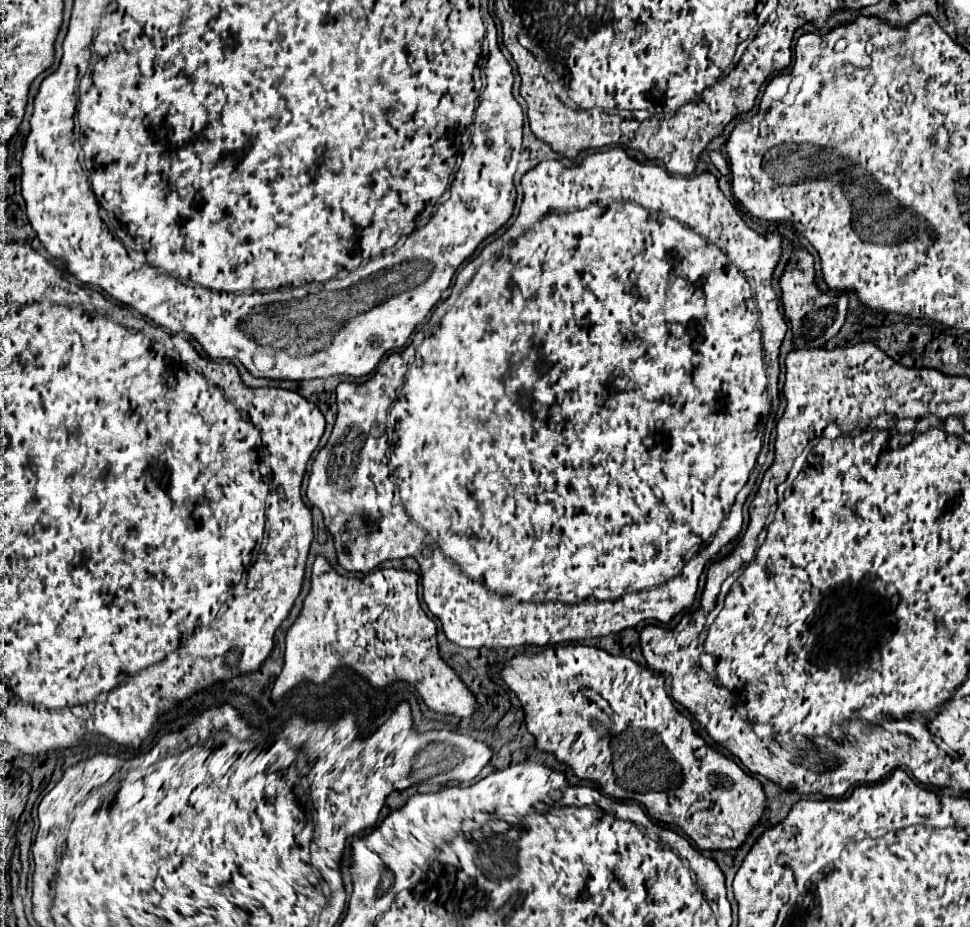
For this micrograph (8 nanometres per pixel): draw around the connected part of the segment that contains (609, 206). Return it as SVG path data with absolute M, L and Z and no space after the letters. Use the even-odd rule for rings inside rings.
M611 148L611 150L603 150L603 152L597 152L597 154L591 154L583 160L581 166L575 166L575 168L565 168L561 162L557 160L547 160L547 162L541 162L539 166L535 166L533 170L529 170L523 180L523 204L521 204L521 212L519 216L515 218L515 222L509 226L509 230L499 238L495 240L493 244L487 244L483 248L483 252L471 260L457 276L453 288L451 288L451 296L439 304L433 312L433 316L429 318L427 324L421 326L421 330L413 336L411 340L411 346L407 346L405 350L401 352L393 352L389 354L377 368L377 372L369 378L369 382L363 382L363 384L355 384L355 382L343 382L337 386L337 406L339 406L339 414L337 414L337 422L335 422L335 428L333 428L333 434L327 442L327 446L315 456L313 460L313 468L311 468L311 478L309 478L309 488L307 488L307 498L311 500L311 504L315 504L321 512L323 512L323 522L329 530L329 534L333 536L335 540L335 550L337 550L337 562L341 568L345 568L347 572L361 572L361 574L367 574L371 572L373 568L379 566L379 562L385 562L385 560L391 560L391 558L405 558L405 556L413 556L419 566L421 566L421 576L423 576L423 600L427 604L427 608L441 620L441 626L443 626L443 632L445 636L459 644L459 646L465 646L465 648L511 648L511 646L553 646L553 644L563 644L563 642L579 642L579 640L585 640L585 638L595 638L595 636L607 636L607 634L613 634L613 632L621 632L625 628L633 628L637 626L639 622L643 620L659 620L663 624L669 624L681 610L685 608L691 608L693 602L695 602L695 594L697 594L697 586L699 586L699 576L703 574L707 562L719 554L727 544L731 544L739 532L743 523L742 509L744 502L748 495L752 492L754 484L761 471L762 464L766 459L762 456L766 456L769 451L769 442L772 429L775 427L775 420L767 422L767 416L771 412L771 400L778 405L780 398L780 391L778 389L779 380L779 348L781 348L781 342L787 334L787 322L783 318L783 314L779 312L779 302L777 302L777 294L771 286L771 280L773 280L773 272L775 272L775 266L779 264L779 258L781 258L781 234L771 234L769 238L765 236L759 236L755 234L745 222L743 218L739 216L737 208L725 198L725 194L719 190L717 186L717 178L709 172L705 174L699 174L699 176L671 176L667 174L667 170L663 170L661 166L657 164L651 164L651 162L645 162L645 164L639 164L637 160L629 158L625 150L621 148ZM519 220L533 220L529 222L529 228L523 230L523 234L519 234ZM387 426L391 426L391 434L395 438L395 454L391 454L391 436L387 434ZM389 454L391 454L391 462L395 462L395 476L389 474Z

